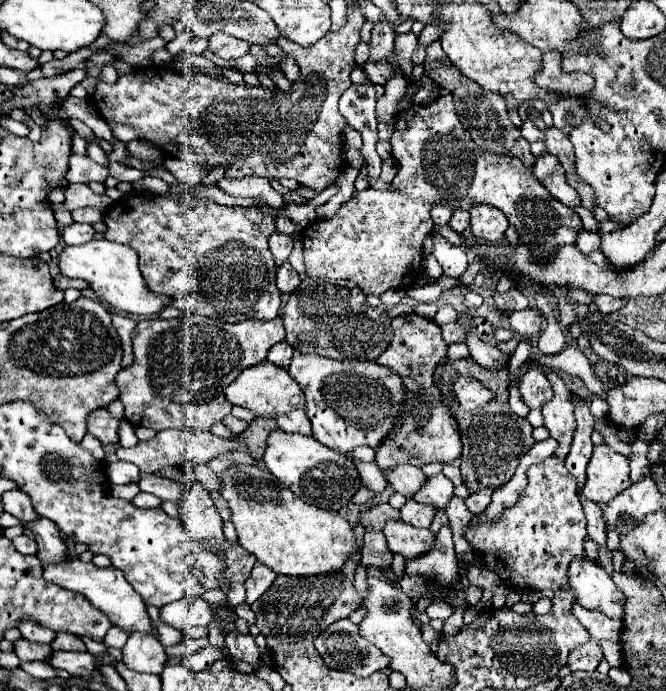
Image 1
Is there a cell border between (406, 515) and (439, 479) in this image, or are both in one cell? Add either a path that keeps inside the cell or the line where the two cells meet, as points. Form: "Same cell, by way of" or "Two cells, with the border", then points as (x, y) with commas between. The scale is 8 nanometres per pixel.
Two cells, with the border (411, 498), (417, 501), (417, 503), (433, 506), (436, 510)

